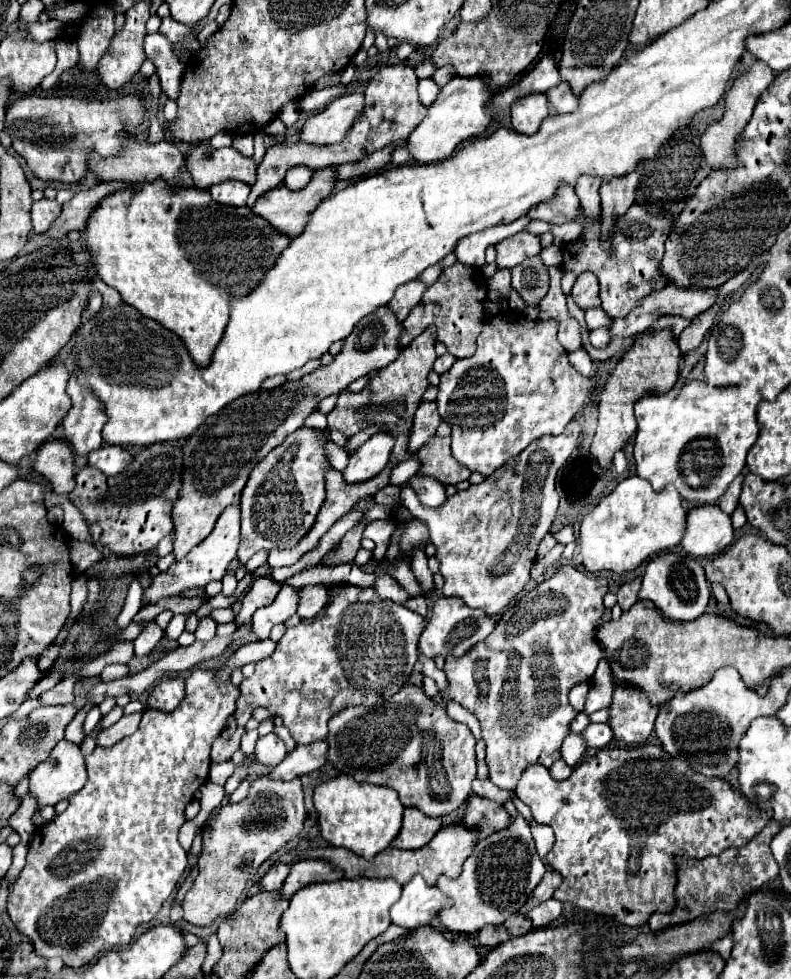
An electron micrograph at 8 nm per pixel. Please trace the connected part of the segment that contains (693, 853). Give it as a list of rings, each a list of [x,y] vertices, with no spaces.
[[[618,747],[598,751],[584,759],[564,781],[556,781],[542,765],[530,765],[516,787],[516,795],[532,809],[536,823],[554,829],[556,841],[546,859],[564,879],[554,897],[586,911],[610,915],[628,927],[642,927],[652,913],[674,909],[676,857],[702,859],[718,855],[728,847],[744,847],[766,827],[772,811],[758,811],[728,781],[704,777],[680,759],[670,755],[662,759],[634,759],[632,753]]]

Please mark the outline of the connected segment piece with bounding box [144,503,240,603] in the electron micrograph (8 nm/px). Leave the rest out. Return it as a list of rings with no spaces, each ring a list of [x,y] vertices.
[[[230,505],[222,511],[214,531],[208,535],[206,541],[202,541],[194,551],[190,551],[184,559],[174,561],[168,571],[154,577],[154,583],[144,591],[146,603],[156,603],[162,597],[180,595],[184,589],[190,587],[206,587],[210,581],[220,581],[230,565],[230,561],[236,557],[240,545],[240,505]]]

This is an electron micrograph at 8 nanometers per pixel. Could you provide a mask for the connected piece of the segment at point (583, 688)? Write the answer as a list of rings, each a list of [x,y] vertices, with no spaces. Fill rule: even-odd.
[[[580,683],[580,685],[576,685],[576,687],[570,691],[570,705],[572,705],[576,711],[582,711],[582,709],[584,709],[584,701],[586,701],[588,689],[590,689],[588,683]]]

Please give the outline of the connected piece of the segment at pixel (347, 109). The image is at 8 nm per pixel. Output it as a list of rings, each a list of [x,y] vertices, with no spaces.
[[[350,93],[334,99],[332,103],[326,105],[324,111],[306,119],[300,141],[314,145],[338,143],[348,133],[356,117],[362,113],[362,109],[364,109],[362,93]]]

